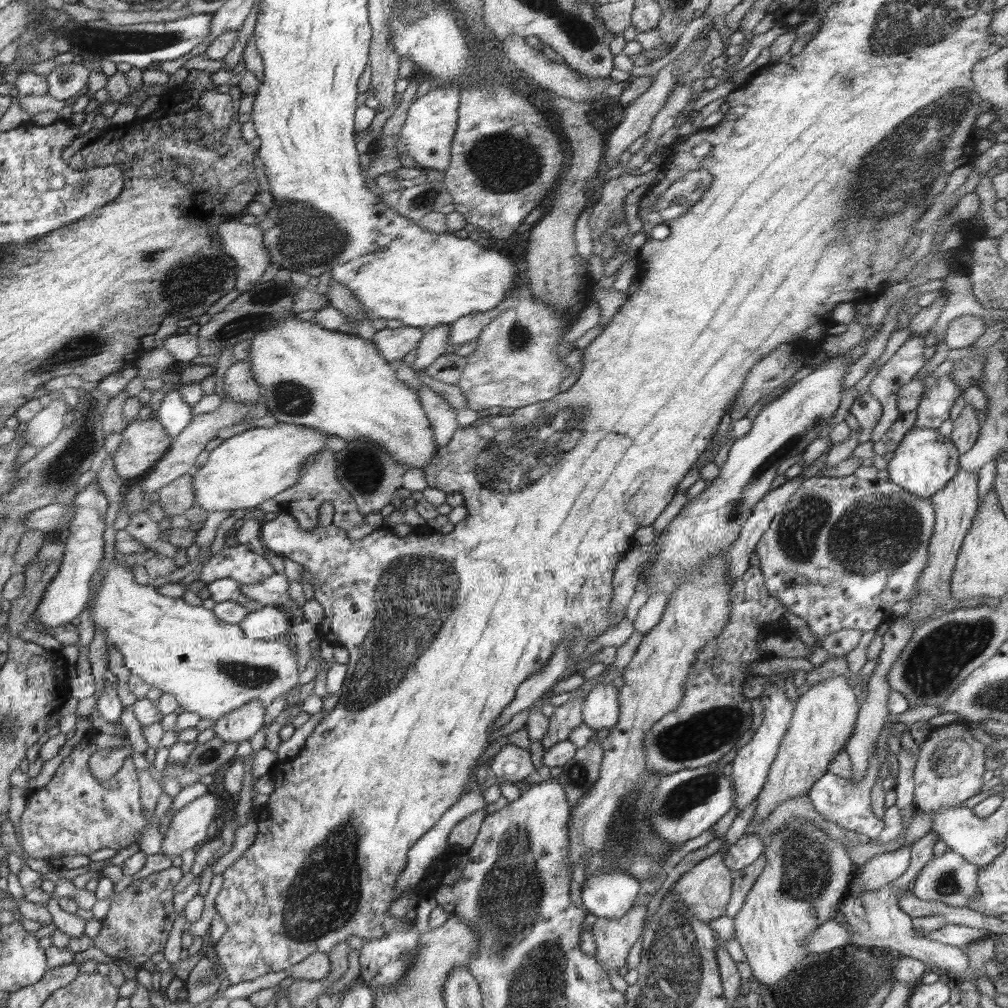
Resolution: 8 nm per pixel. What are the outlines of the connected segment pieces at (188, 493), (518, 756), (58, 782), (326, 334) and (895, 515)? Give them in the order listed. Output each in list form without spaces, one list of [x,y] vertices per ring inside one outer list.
[[[184,475],[180,479],[172,481],[164,489],[160,489],[158,503],[165,512],[166,517],[186,514],[192,506],[195,506],[194,475]]]
[[[504,746],[492,759],[490,770],[498,779],[510,780],[515,784],[524,782],[537,769],[534,767],[528,749],[518,746]]]
[[[90,731],[82,741],[77,744],[72,752],[62,760],[62,764],[46,786],[29,793],[24,813],[20,818],[19,827],[23,840],[23,850],[31,858],[46,860],[62,858],[63,856],[87,856],[90,852],[113,848],[119,851],[132,844],[144,844],[144,832],[148,832],[154,813],[142,808],[142,786],[138,782],[135,760],[126,756],[124,765],[115,775],[105,783],[100,783],[90,773],[88,762],[90,757],[100,749],[120,749],[127,746],[129,741],[120,735],[108,736]]]
[[[293,315],[286,320],[281,318],[281,321],[274,326],[254,335],[254,338],[250,339],[250,351],[247,360],[250,362],[251,369],[253,370],[253,379],[258,381],[260,386],[263,386],[260,400],[266,404],[267,413],[274,415],[280,423],[300,424],[301,426],[318,428],[322,432],[330,434],[330,436],[338,436],[338,438],[344,438],[348,442],[350,440],[360,440],[360,442],[379,444],[395,462],[405,464],[407,469],[423,469],[426,466],[430,466],[433,460],[437,458],[439,447],[438,442],[435,440],[435,431],[427,417],[426,409],[423,407],[419,393],[414,391],[412,387],[408,387],[403,381],[398,380],[392,362],[383,357],[378,346],[374,345],[372,341],[366,341],[350,333],[324,329],[313,320],[302,321],[301,319],[296,319],[295,315]]]
[[[842,474],[834,477],[817,475],[815,478],[808,479],[800,486],[800,489],[796,489],[783,512],[779,512],[772,519],[767,532],[762,535],[755,548],[760,561],[758,566],[763,569],[766,585],[770,589],[771,595],[781,601],[792,614],[803,618],[818,639],[824,635],[834,635],[835,632],[843,629],[856,629],[863,633],[874,632],[880,624],[888,620],[888,612],[892,610],[892,606],[896,602],[911,600],[919,591],[919,578],[926,566],[928,547],[932,536],[934,536],[935,508],[933,506],[934,504],[930,502],[929,498],[919,498],[915,493],[908,492],[891,481],[877,480],[877,482],[873,482],[864,480],[863,477],[843,476]]]

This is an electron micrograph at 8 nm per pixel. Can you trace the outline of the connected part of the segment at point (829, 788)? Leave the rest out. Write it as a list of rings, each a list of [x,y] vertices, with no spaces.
[[[876,744],[874,748],[870,770],[862,780],[851,782],[828,772],[820,778],[808,794],[816,812],[818,812],[820,816],[824,816],[828,822],[838,824],[838,826],[844,828],[846,832],[854,831],[858,835],[870,837],[870,842],[876,842],[876,838],[880,836],[882,829],[884,829],[883,820],[876,818],[876,814],[873,814],[870,806],[870,792],[874,786],[879,766],[877,748],[878,744]]]

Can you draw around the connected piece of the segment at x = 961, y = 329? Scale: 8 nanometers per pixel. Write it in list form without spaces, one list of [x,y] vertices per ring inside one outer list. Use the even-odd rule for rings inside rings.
[[[966,315],[949,322],[944,342],[948,350],[968,348],[985,334],[987,324],[981,318]]]

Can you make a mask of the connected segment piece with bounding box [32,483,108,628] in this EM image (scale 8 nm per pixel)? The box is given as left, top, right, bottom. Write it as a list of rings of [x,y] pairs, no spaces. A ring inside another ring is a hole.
[[[91,483],[79,492],[72,502],[76,505],[74,518],[69,524],[69,534],[65,539],[65,549],[56,576],[49,582],[44,591],[38,608],[33,612],[32,619],[42,626],[60,626],[71,623],[79,616],[90,601],[90,582],[98,566],[104,558],[104,518],[108,500],[100,486]]]

